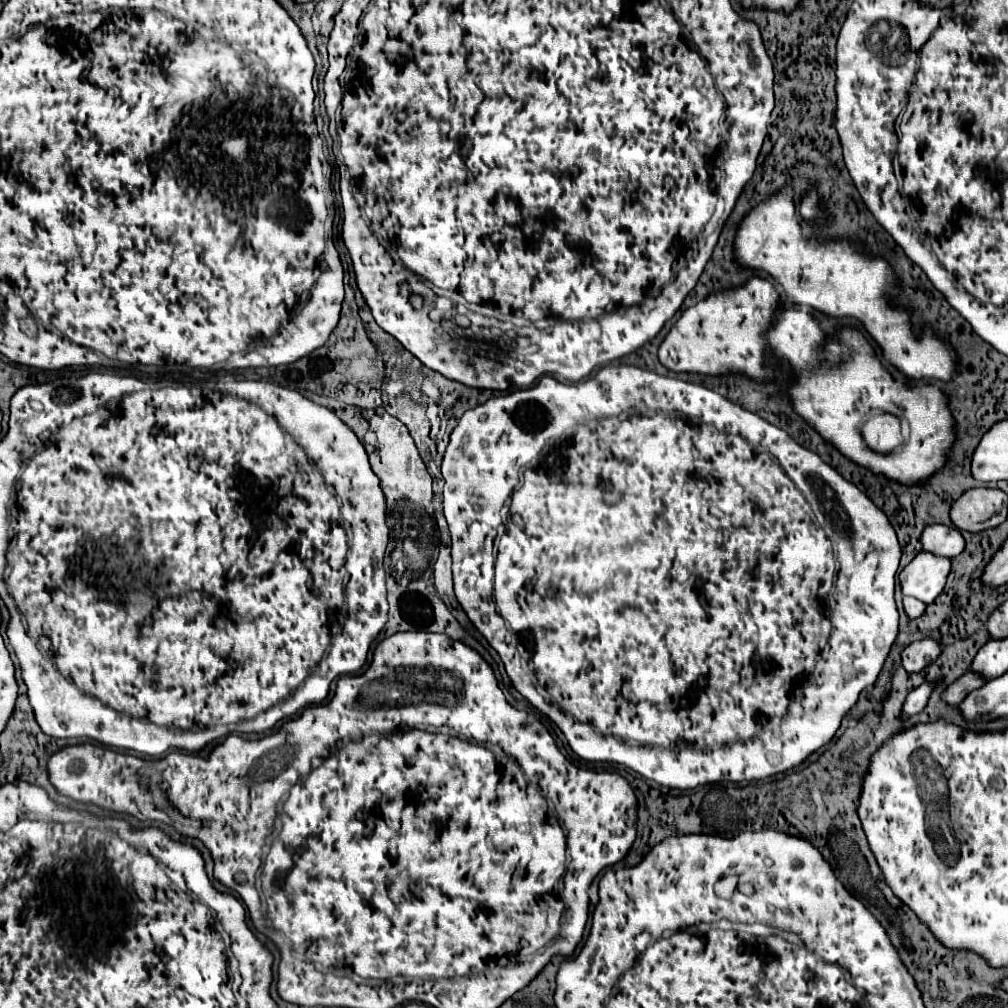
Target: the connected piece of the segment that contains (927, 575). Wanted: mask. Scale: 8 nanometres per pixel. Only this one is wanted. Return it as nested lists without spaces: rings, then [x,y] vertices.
[[[918,552],[916,558],[900,572],[902,594],[920,598],[926,604],[934,602],[942,594],[950,570],[950,558]]]

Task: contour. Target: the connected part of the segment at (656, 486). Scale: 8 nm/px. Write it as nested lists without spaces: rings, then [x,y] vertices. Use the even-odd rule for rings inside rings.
[[[624,364],[622,366],[606,366],[606,368],[598,370],[596,376],[592,376],[588,380],[582,380],[582,382],[574,382],[574,384],[564,384],[564,382],[558,382],[556,378],[552,378],[552,376],[544,376],[532,388],[516,390],[512,394],[490,398],[488,402],[464,412],[458,426],[450,434],[450,444],[448,444],[444,460],[442,460],[442,476],[446,480],[446,484],[444,484],[444,516],[446,516],[446,521],[450,526],[452,575],[456,598],[458,598],[460,606],[464,608],[464,612],[468,614],[470,622],[488,640],[488,644],[500,654],[514,688],[534,708],[544,712],[562,730],[562,734],[566,736],[570,748],[584,760],[590,760],[590,762],[618,762],[618,764],[624,764],[624,766],[636,770],[638,774],[642,774],[644,778],[648,778],[648,780],[652,780],[652,782],[656,782],[660,786],[678,788],[678,790],[688,790],[688,788],[704,786],[710,784],[710,782],[724,782],[724,780],[726,782],[753,782],[784,773],[786,770],[798,766],[812,752],[816,752],[820,746],[824,746],[824,744],[828,744],[832,740],[832,736],[840,728],[842,718],[858,702],[860,692],[866,686],[876,682],[876,678],[878,678],[878,674],[880,674],[880,670],[884,666],[884,660],[888,656],[888,650],[892,648],[892,644],[894,644],[894,640],[898,636],[898,610],[896,610],[896,600],[894,600],[894,576],[896,576],[896,570],[900,566],[902,548],[900,548],[896,532],[894,532],[890,520],[886,518],[886,514],[862,490],[858,490],[846,478],[842,478],[832,466],[822,462],[818,454],[814,454],[814,452],[802,448],[800,444],[796,444],[784,430],[772,426],[770,422],[762,420],[758,414],[740,408],[738,404],[726,400],[724,396],[720,396],[720,394],[716,394],[716,392],[712,392],[712,390],[700,386],[700,384],[682,382],[682,380],[668,378],[668,376],[658,376],[656,372],[642,370],[642,368],[636,368],[636,366],[624,366]],[[606,420],[608,420],[608,424],[612,420],[614,428],[602,428],[602,422],[606,424]],[[570,422],[572,424],[574,422],[588,424],[588,426],[592,422],[594,428],[576,428],[576,430],[572,430],[572,434],[564,434],[564,430],[568,430]],[[524,468],[526,468],[524,482],[518,484],[520,482],[520,472]],[[508,496],[512,496],[512,502],[510,502],[510,512],[508,512],[508,520],[506,520],[506,532],[500,538],[498,556],[496,556],[496,562],[494,562],[494,552],[492,552],[494,538],[497,537],[498,526],[502,524],[500,510],[502,510]],[[830,508],[832,508],[832,520],[844,520],[842,526],[846,526],[846,532],[832,532],[832,528],[830,528],[830,538],[828,538],[826,532],[824,532],[824,524],[830,526],[830,522],[826,522],[826,520],[830,520]],[[834,556],[836,556],[836,560],[840,564],[840,570],[838,570],[836,588],[834,588],[836,606],[834,606],[832,616],[830,616],[832,632],[830,632],[828,646],[826,646],[826,632],[824,632],[822,624],[826,620],[826,608],[828,608],[826,600],[828,600],[828,594],[830,594],[832,584],[834,584],[834,568],[836,568]]]

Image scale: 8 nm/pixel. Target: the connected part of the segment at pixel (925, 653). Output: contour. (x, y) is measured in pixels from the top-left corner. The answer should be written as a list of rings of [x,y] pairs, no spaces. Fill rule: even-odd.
[[[922,638],[912,644],[908,644],[902,652],[902,666],[908,672],[922,672],[926,666],[930,666],[942,652],[942,642],[936,638]]]

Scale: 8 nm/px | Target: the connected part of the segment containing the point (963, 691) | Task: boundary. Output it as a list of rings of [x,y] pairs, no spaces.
[[[966,672],[964,676],[960,676],[952,686],[948,686],[948,690],[942,694],[946,698],[948,704],[960,704],[972,690],[978,690],[980,686],[984,686],[986,680],[980,680],[978,674],[974,672]]]

